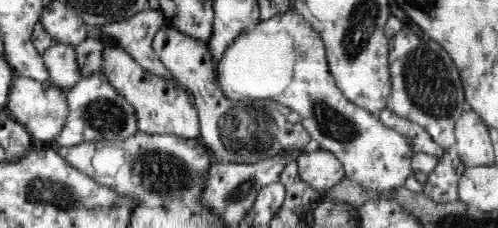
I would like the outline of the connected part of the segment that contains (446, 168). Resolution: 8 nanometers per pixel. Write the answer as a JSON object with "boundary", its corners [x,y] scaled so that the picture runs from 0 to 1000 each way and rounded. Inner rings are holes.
{"boundary":[[[916,640],[900,645],[882,689],[871,746],[859,759],[849,842],[884,895],[916,882],[922,868],[920,794],[932,750],[934,728],[924,702]]]}

